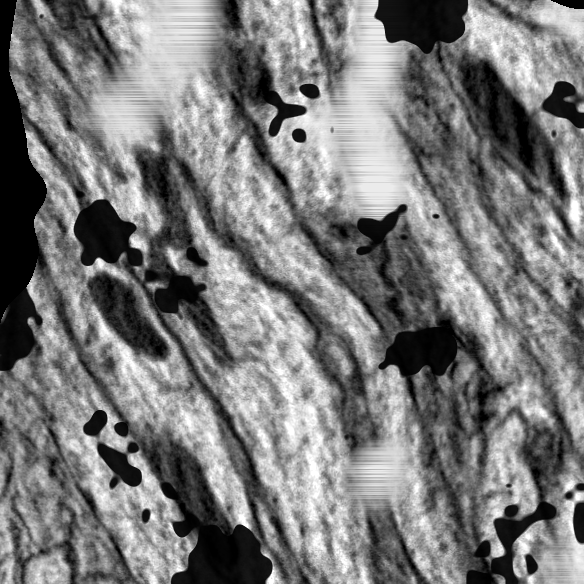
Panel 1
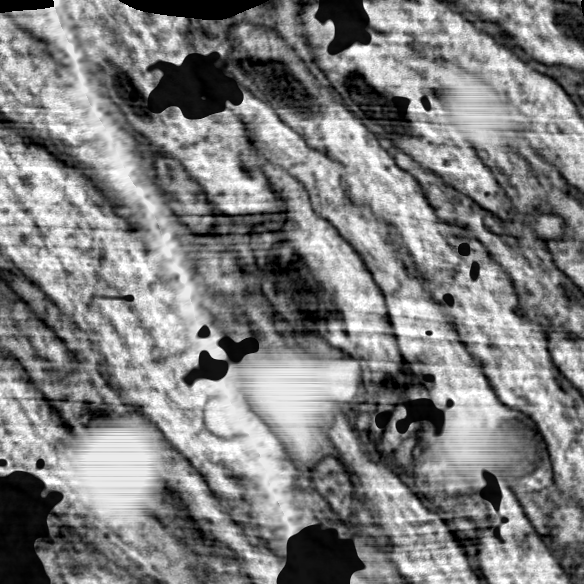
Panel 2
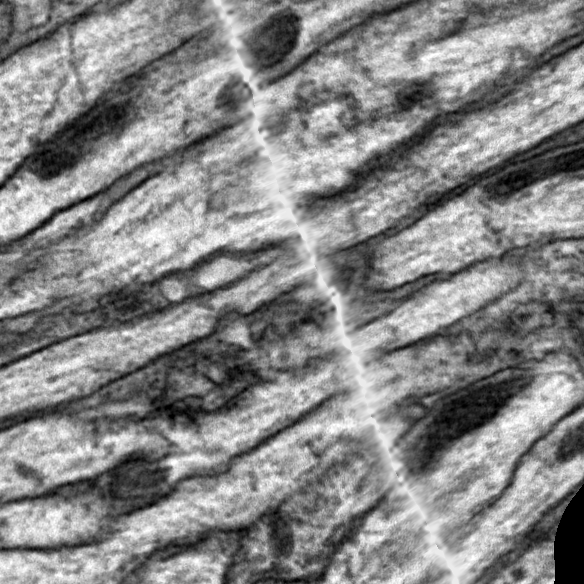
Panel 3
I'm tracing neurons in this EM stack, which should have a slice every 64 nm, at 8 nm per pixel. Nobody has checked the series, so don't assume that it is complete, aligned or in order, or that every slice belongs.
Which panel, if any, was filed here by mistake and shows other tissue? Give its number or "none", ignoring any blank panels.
none

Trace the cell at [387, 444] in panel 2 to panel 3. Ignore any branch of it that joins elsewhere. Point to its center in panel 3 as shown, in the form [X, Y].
[178, 386]

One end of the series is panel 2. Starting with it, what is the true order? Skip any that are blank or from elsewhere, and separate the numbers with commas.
2, 3, 1

